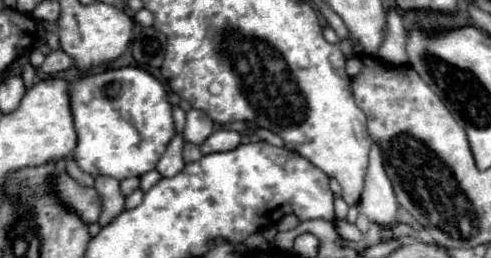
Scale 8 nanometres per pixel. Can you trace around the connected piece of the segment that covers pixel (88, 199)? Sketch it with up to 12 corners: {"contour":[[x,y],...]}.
{"contour":[[69,174],[57,182],[57,198],[89,226],[99,220],[101,196]]}

